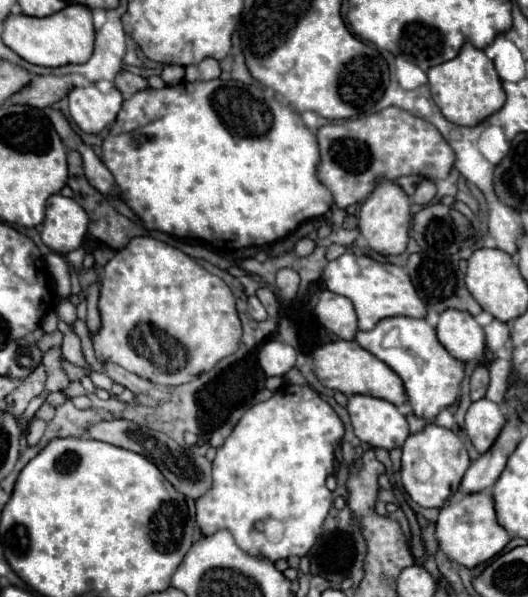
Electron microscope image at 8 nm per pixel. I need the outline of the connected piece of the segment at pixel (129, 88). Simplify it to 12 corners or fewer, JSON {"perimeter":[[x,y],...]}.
{"perimeter":[[119,73],[113,85],[123,99],[149,89],[147,79]]}

